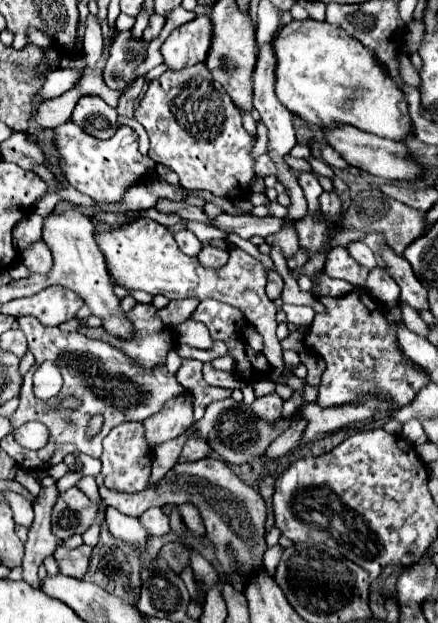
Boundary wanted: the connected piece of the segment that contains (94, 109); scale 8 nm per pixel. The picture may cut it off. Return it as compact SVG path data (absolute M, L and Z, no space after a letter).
M81 97L73 111L71 121L81 127L87 135L97 139L109 139L119 129L117 111L111 109L99 97Z

